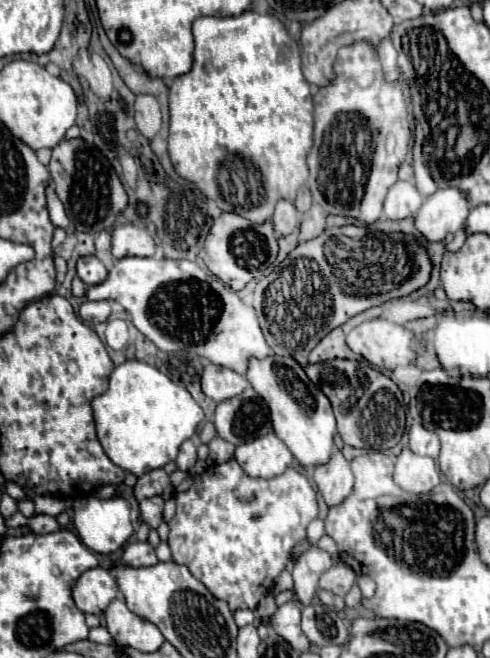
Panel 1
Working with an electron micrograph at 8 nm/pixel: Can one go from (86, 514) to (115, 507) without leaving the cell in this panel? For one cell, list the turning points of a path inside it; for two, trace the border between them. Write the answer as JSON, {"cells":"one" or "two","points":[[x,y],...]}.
{"cells":"one","points":[[93,515]]}

